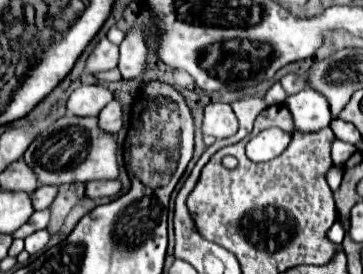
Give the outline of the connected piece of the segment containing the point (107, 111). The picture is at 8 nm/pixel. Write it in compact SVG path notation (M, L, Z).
M117 98L111 100L111 102L101 110L99 118L101 118L101 128L103 128L103 130L109 130L111 134L117 134L117 132L125 126L121 100L117 100Z

